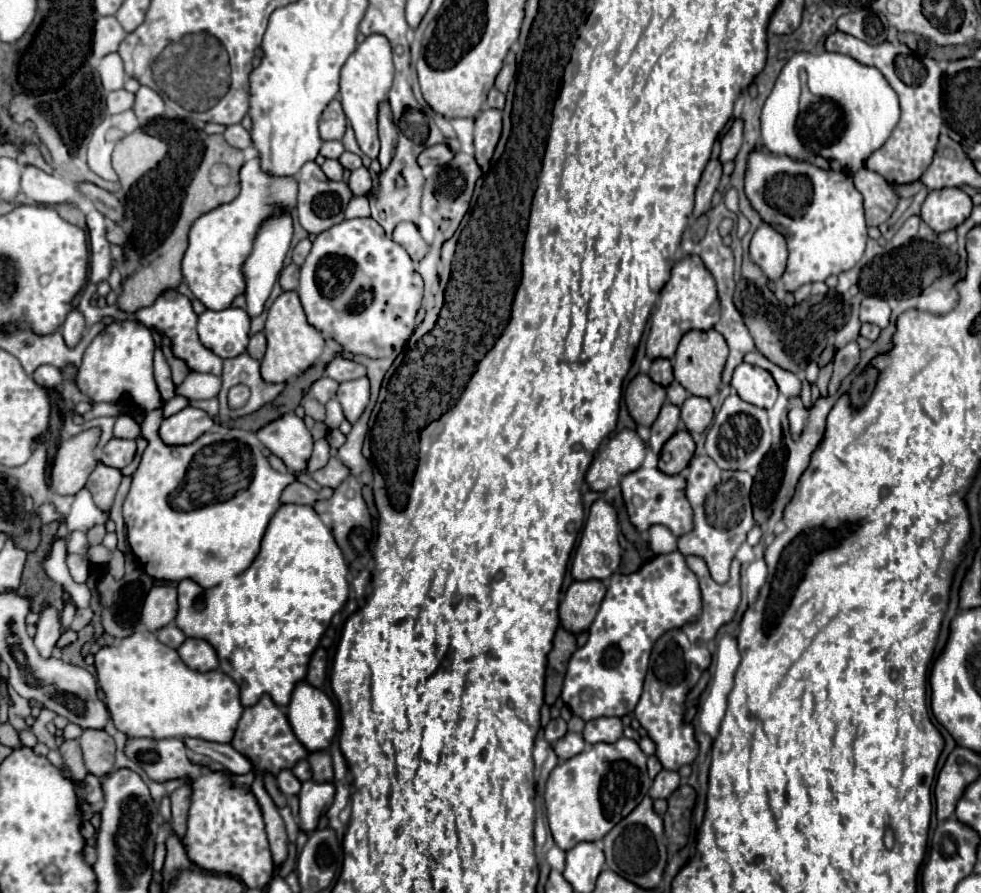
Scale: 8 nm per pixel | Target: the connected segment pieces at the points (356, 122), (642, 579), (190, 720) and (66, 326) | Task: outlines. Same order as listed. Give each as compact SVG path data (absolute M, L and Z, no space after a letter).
M373 33L363 43L357 45L355 53L347 59L341 69L341 103L347 119L355 129L357 143L369 159L379 155L379 137L377 137L377 107L387 97L393 81L393 59L391 45L385 35Z
M681 551L657 555L639 571L611 577L611 585L589 629L585 647L577 649L569 659L561 699L571 707L573 715L583 721L603 715L623 717L633 711L643 691L643 679L653 647L651 635L663 635L669 629L683 627L699 617L701 591L697 577L685 565Z
M139 631L117 645L95 653L95 669L105 691L107 709L119 731L127 737L199 737L215 743L229 743L243 713L239 687L221 669L199 673L189 669L175 649L165 647L155 633Z
M71 311L63 323L63 337L65 337L65 343L69 347L75 347L79 343L79 337L81 337L81 331L85 329L85 319L79 311Z

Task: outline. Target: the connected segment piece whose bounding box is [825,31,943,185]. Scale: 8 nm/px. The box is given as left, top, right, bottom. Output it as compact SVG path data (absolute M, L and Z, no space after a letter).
M835 31L825 39L825 49L849 55L863 65L877 67L899 97L901 119L899 119L897 127L893 129L891 137L885 141L885 145L869 155L869 159L865 161L865 167L879 173L887 183L893 183L893 185L917 181L933 159L937 137L939 137L939 131L943 125L943 119L941 119L941 67L937 65L937 61L933 61L931 57L915 55L903 43L893 45L893 43L885 41L881 45L873 47L873 45L859 41L857 37L841 33L841 31Z

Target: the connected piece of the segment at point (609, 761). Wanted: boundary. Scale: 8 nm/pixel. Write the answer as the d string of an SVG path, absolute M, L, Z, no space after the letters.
M635 739L587 745L581 755L561 761L547 779L545 805L555 843L569 851L581 841L603 839L647 795L653 779L647 775L647 755Z

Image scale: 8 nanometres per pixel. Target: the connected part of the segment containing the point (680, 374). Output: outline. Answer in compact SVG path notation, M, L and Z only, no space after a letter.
M715 329L709 331L689 331L683 335L675 359L673 359L673 371L675 371L675 379L691 393L697 397L713 397L715 393L719 393L719 385L721 385L721 375L723 375L723 367L729 355L729 347L723 339L721 333L717 333Z

